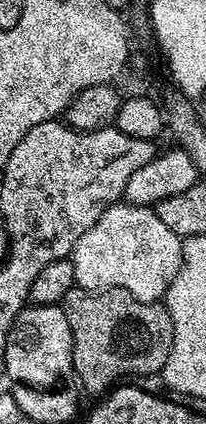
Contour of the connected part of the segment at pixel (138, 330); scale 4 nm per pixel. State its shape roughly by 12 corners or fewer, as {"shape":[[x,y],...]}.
{"shape":[[122,288],[60,305],[74,375],[101,397],[161,373],[173,322]]}

